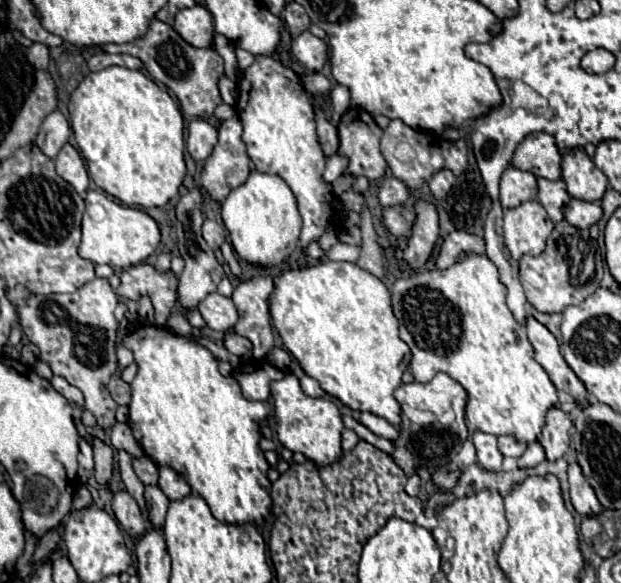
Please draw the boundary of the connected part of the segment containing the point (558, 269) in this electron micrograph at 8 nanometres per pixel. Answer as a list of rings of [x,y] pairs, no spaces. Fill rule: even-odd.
[[[566,220],[558,222],[554,226],[554,232],[548,238],[548,248],[532,258],[526,256],[520,262],[520,270],[524,274],[524,270],[534,270],[536,274],[540,274],[540,288],[532,288],[532,284],[522,284],[526,290],[526,298],[528,302],[538,310],[538,312],[562,312],[564,308],[572,306],[572,304],[580,304],[582,300],[586,300],[590,294],[596,292],[596,288],[600,286],[602,280],[602,254],[598,248],[598,242],[588,234],[588,230],[580,230],[574,228],[572,224],[568,224]],[[560,248],[564,248],[564,254],[560,252]]]

